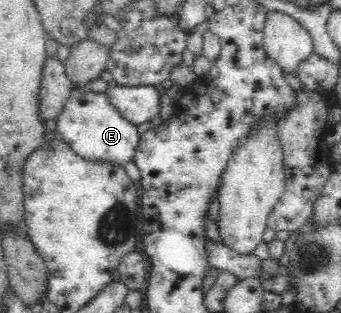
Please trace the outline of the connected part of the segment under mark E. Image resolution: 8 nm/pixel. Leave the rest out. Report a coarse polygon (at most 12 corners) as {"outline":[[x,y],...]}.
{"outline":[[74,88],[55,119],[83,158],[125,165],[140,144],[106,92]]}

